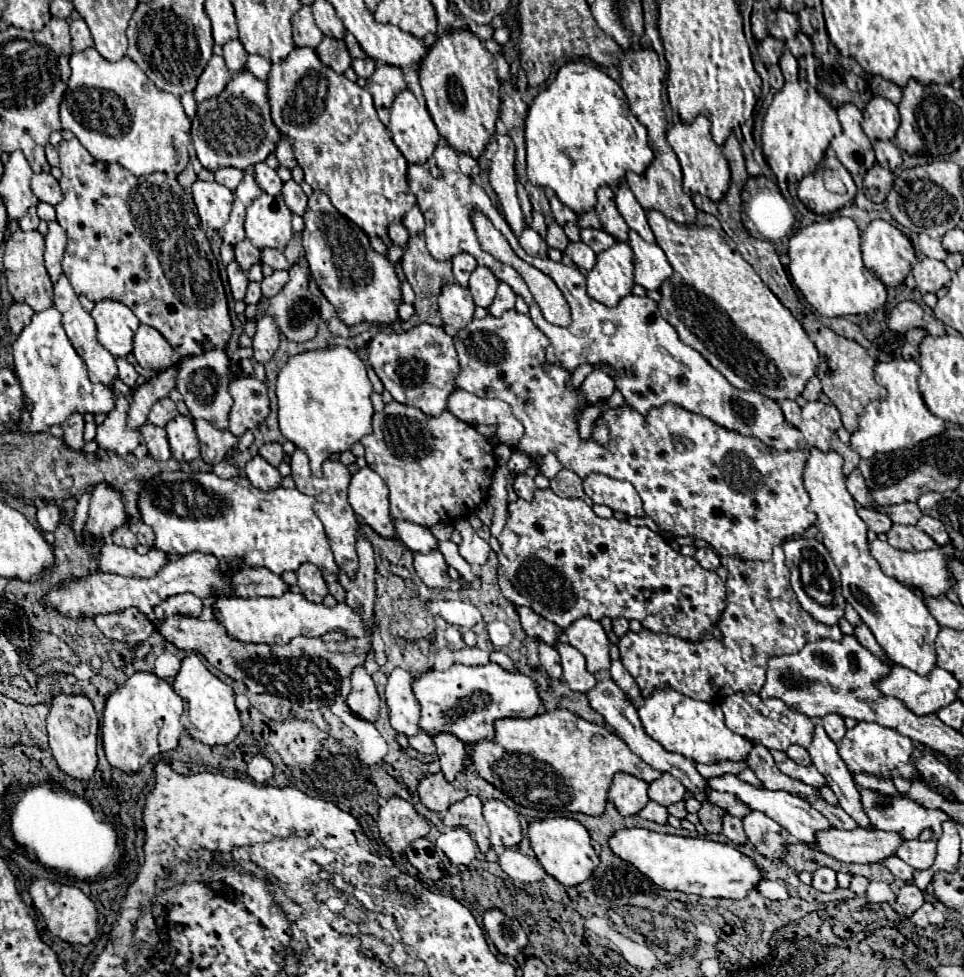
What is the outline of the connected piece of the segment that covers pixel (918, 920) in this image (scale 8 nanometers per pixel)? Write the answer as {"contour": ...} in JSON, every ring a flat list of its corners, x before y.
{"contour":[[924,902,914,914,912,914,912,922,916,924,916,926,920,926,920,928,926,928,926,926,930,926,930,922,928,922,928,914,934,910,934,906,930,904,930,902]]}

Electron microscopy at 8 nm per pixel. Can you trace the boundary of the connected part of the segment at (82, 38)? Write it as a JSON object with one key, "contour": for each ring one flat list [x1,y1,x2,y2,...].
{"contour":[[82,18,78,20,68,20,70,24,70,36,72,36,72,48,74,52,82,52,90,46,94,46,94,40,92,40,92,34,86,26,86,22]]}

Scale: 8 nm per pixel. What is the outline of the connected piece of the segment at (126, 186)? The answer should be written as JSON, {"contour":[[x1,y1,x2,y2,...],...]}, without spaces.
{"contour":[[76,138,68,142,62,140,58,154,64,200,56,206,56,218,68,236,62,272,68,276,74,292,92,302,116,300,126,304,140,324,156,328,182,358,198,356,208,348,226,348,234,328,224,284,210,250,210,240,200,228,200,220,176,176,168,176,166,172,132,176,132,172,120,168,120,164,96,160]]}

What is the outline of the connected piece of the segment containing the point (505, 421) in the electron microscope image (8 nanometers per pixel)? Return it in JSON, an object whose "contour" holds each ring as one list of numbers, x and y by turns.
{"contour":[[454,390,448,398,448,410,472,426,492,426,492,438,510,448,514,448,524,436,524,426,512,416,512,410,504,400,480,398,464,390]]}

